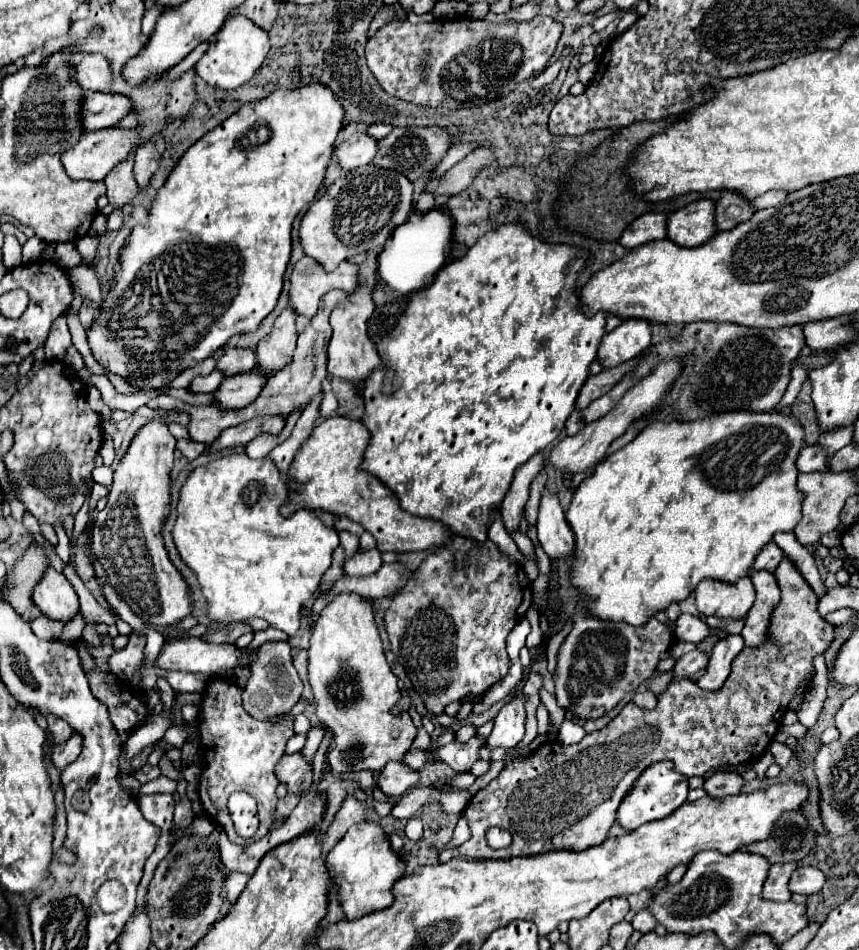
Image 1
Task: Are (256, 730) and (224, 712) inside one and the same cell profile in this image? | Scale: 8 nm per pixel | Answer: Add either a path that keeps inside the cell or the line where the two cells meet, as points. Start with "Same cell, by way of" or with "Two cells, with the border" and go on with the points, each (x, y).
Same cell, by way of (255, 736)

